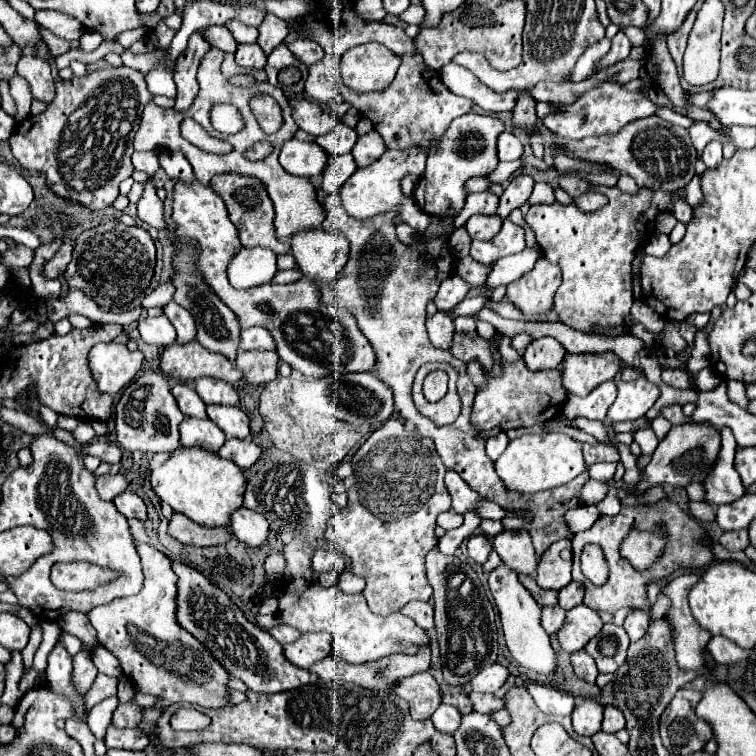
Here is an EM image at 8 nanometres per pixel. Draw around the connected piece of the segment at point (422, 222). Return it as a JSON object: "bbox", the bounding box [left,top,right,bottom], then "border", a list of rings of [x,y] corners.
{"bbox":[341,148,431,232],"border":[[[403,148],[403,150],[387,150],[377,162],[371,166],[359,168],[347,184],[341,188],[341,206],[345,212],[357,220],[365,220],[371,216],[377,216],[387,210],[399,210],[399,218],[413,226],[417,232],[425,232],[431,226],[431,218],[417,208],[417,204],[403,196],[401,192],[401,180],[408,174],[420,176],[426,167],[427,152],[421,148]]]}

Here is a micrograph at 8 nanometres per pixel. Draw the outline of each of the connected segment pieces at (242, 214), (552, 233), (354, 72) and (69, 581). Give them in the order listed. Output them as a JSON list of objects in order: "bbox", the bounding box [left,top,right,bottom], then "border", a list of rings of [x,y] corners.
[{"bbox":[211,174,291,254],"border":[[[217,174],[211,180],[213,190],[217,190],[221,194],[221,198],[225,200],[225,206],[229,210],[229,218],[231,222],[237,226],[239,230],[239,240],[241,246],[245,248],[253,248],[253,246],[263,246],[269,248],[277,254],[287,254],[291,250],[289,244],[283,244],[275,238],[275,226],[273,226],[273,202],[267,194],[265,184],[261,184],[261,180],[251,178],[251,176],[241,176],[241,174]]]},{"bbox":[525,174,673,332],"border":[[[563,174],[559,184],[571,198],[595,190],[605,194],[609,204],[591,214],[581,212],[575,204],[563,206],[559,202],[529,208],[525,220],[535,230],[543,256],[563,272],[563,284],[555,294],[555,310],[563,324],[583,332],[593,326],[625,326],[623,316],[629,314],[633,304],[631,262],[637,248],[645,246],[647,238],[653,234],[657,216],[673,210],[673,194],[649,188],[641,188],[637,194],[627,194],[617,186],[589,186],[583,176],[575,174]]]},{"bbox":[341,42,397,92],"border":[[[377,42],[351,48],[341,58],[343,82],[357,92],[373,92],[387,88],[389,82],[395,78],[397,68],[397,56]]]},{"bbox":[51,562,119,592],"border":[[[69,562],[69,564],[55,564],[51,572],[51,582],[69,592],[83,592],[95,590],[103,584],[109,584],[119,574],[115,570],[91,564],[91,562]]]}]

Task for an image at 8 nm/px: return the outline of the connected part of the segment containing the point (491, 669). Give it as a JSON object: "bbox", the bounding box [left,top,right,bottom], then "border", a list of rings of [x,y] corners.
{"bbox":[471,664,509,692],"border":[[[491,664],[483,668],[475,678],[471,678],[471,686],[475,692],[497,692],[509,678],[509,670],[501,664]]]}

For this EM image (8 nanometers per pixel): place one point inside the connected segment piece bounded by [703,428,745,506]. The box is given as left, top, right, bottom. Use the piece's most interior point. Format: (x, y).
(723, 486)

